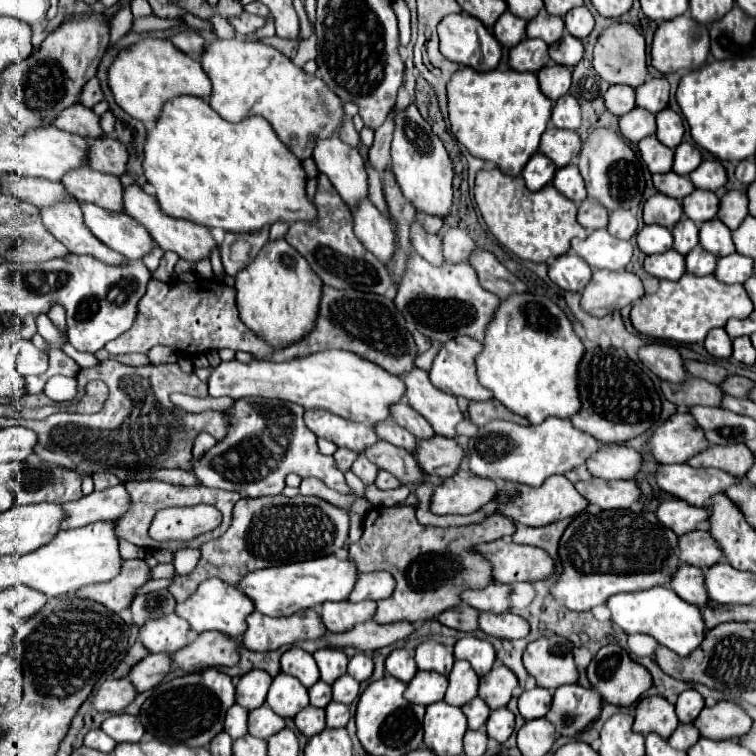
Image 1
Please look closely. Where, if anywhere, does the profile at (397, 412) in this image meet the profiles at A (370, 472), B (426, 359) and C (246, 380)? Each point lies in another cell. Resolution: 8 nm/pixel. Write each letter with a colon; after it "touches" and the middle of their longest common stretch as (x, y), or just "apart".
A: apart
B: apart
C: touches (391, 405)

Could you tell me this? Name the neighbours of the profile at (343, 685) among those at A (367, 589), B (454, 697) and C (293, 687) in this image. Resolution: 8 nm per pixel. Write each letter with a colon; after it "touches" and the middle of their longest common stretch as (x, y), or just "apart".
A: apart
B: apart
C: apart

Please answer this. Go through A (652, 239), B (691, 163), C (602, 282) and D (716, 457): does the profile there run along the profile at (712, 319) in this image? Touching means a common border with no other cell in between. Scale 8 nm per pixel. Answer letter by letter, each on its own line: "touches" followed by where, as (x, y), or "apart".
A: apart
B: apart
C: touches (636, 299)
D: apart

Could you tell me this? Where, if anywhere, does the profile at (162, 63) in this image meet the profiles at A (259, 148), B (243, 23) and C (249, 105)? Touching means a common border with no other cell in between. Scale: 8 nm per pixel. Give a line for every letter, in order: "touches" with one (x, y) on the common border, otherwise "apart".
A: touches (171, 98)
B: apart
C: touches (206, 76)

